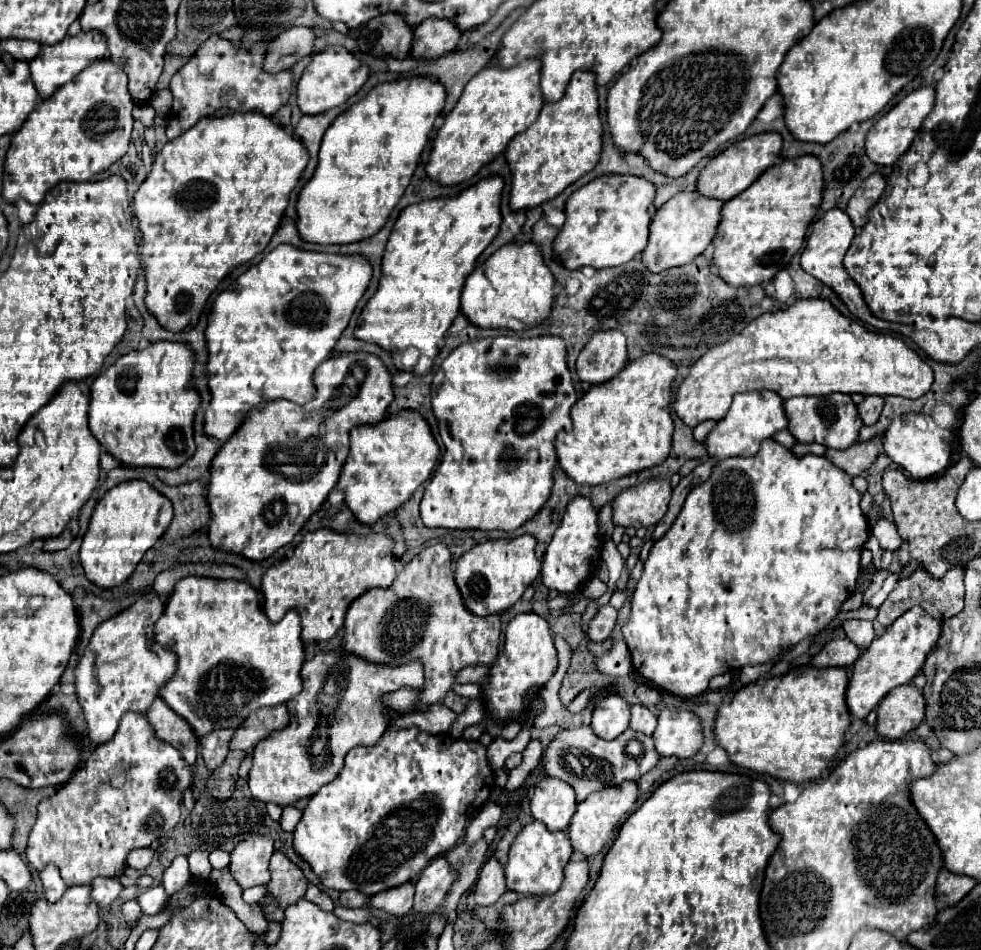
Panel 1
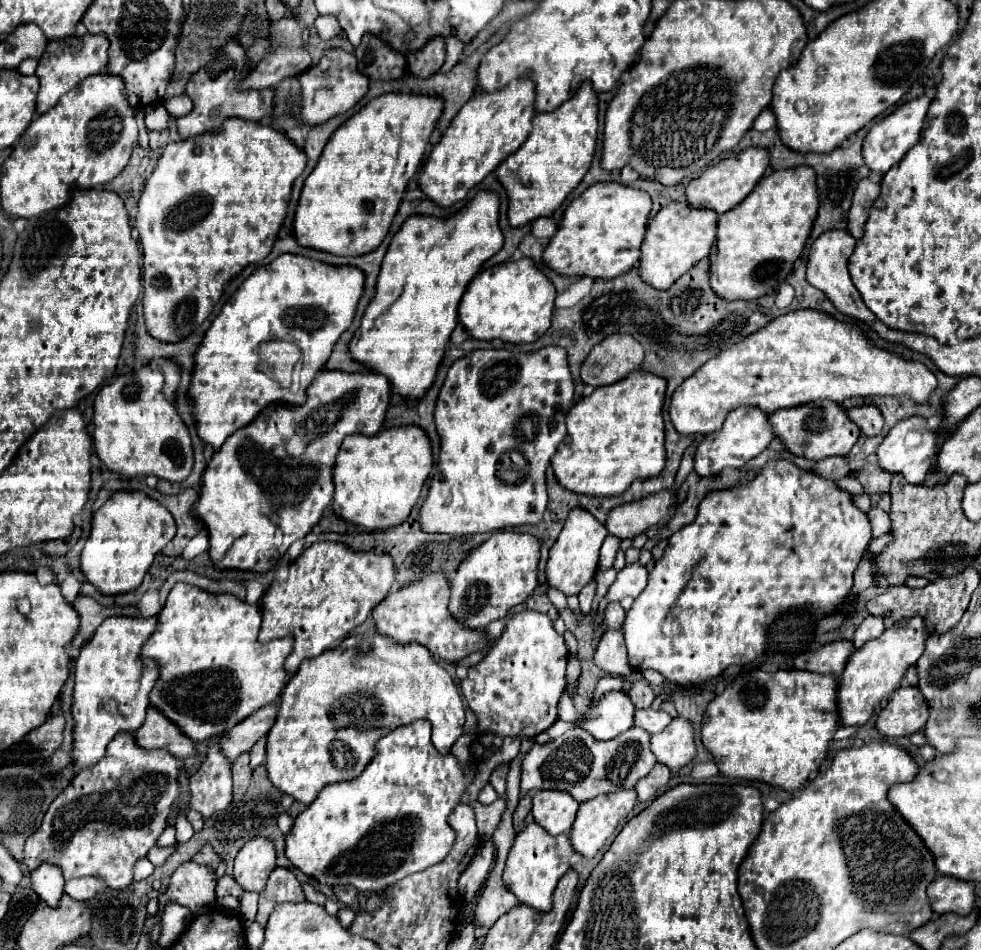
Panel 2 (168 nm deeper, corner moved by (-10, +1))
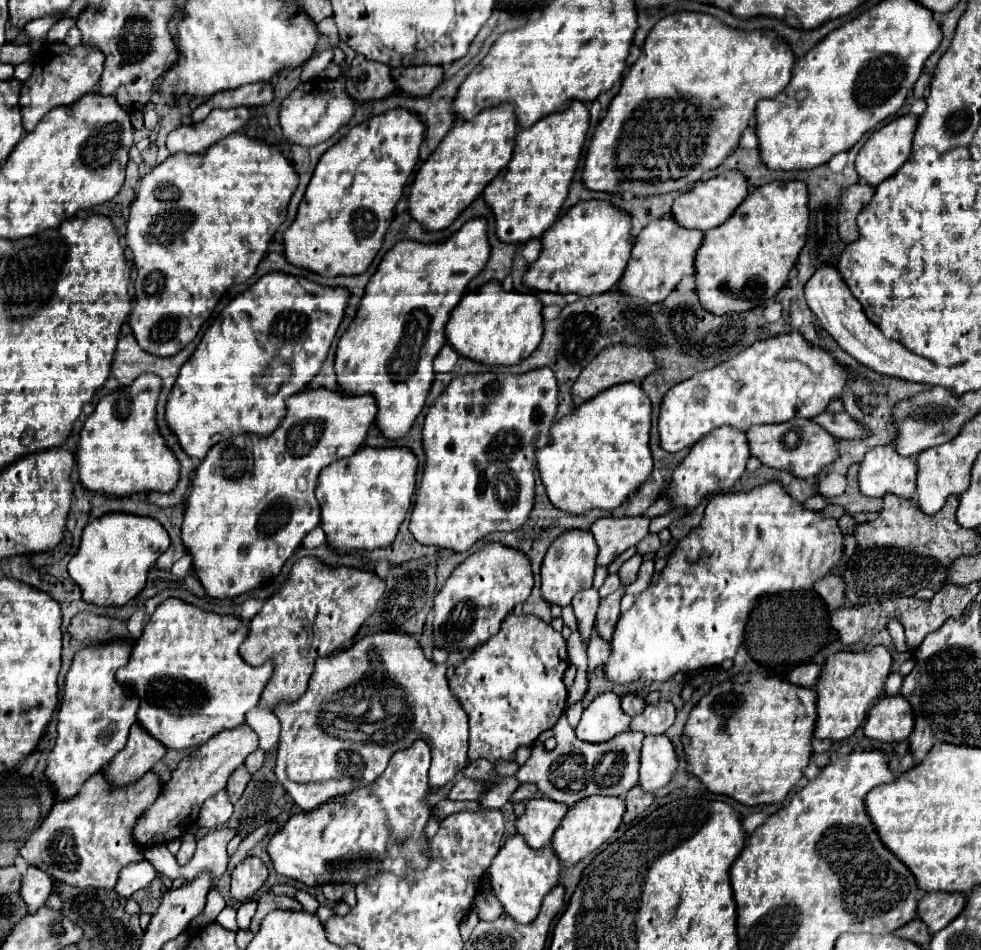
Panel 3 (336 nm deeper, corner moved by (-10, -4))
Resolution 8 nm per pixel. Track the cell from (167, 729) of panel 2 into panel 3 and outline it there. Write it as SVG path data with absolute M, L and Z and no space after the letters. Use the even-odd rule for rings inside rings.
M134 724L128 736L128 744L120 754L116 754L116 758L112 758L104 774L112 786L128 786L146 774L164 754L166 748L160 746L160 742L156 742L146 730Z

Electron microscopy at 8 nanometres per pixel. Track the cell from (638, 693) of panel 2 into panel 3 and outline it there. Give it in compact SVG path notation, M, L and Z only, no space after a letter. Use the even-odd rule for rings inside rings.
M626 694L626 696L622 696L622 710L624 710L628 716L636 716L636 714L640 714L640 712L644 710L644 706L646 706L646 702L644 702L642 698L634 696L634 694Z

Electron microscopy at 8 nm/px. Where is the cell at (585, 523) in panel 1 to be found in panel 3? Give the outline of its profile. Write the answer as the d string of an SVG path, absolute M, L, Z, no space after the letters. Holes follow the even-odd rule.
M572 530L572 534L560 534L556 542L548 548L544 560L542 560L542 598L548 604L568 606L576 592L592 586L592 576L596 570L596 542L590 532Z

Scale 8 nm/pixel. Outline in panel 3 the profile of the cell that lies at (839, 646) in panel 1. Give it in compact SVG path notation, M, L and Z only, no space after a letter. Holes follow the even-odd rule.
M800 664L800 666L796 666L796 668L786 676L786 680L788 680L790 684L796 684L796 686L814 688L816 682L818 682L818 674L820 674L820 666L818 666L818 664Z

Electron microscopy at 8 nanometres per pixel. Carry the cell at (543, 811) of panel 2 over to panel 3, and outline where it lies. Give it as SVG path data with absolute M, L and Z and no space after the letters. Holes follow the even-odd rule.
M532 798L526 802L526 810L522 816L514 820L516 832L524 836L526 844L534 850L550 844L550 838L564 818L568 806L548 800L548 798Z

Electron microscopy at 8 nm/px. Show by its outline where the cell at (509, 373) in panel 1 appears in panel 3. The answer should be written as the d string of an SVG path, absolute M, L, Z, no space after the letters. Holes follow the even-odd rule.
M540 368L520 376L484 372L454 378L430 406L424 420L422 446L426 464L408 526L412 536L426 546L466 552L486 534L518 530L532 510L534 454L540 446L550 442L550 426L554 422L556 408L558 390L552 370Z

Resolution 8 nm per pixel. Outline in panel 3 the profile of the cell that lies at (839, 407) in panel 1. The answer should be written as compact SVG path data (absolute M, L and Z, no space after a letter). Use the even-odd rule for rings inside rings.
M794 418L792 422L782 424L764 424L764 426L752 426L746 432L750 454L762 462L762 466L774 468L774 470L786 470L794 478L806 480L814 478L822 468L832 464L838 458L836 450L836 438L832 438L828 432L820 430L812 420L808 418Z

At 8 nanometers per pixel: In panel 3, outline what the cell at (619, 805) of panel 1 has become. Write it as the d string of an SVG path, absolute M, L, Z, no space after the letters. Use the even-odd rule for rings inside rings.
M588 796L568 808L560 826L556 828L550 846L562 862L578 862L606 842L620 826L624 814L624 800L618 796Z

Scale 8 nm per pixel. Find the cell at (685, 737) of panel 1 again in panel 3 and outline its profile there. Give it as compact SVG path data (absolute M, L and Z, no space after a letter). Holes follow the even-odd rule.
M664 734L646 736L640 752L638 786L646 792L654 792L666 786L672 780L676 766L678 758L674 752L674 744Z

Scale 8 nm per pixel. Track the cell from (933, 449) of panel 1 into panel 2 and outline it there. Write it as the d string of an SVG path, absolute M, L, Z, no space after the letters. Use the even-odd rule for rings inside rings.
M906 417L898 421L882 445L876 449L878 453L878 463L882 469L890 473L902 473L908 483L922 483L926 473L936 465L938 457L938 433L932 429L926 429L926 419L924 417Z

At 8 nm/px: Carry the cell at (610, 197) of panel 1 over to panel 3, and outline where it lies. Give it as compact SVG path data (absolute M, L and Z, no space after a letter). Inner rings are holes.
M606 200L578 202L544 232L540 238L542 252L538 260L528 266L522 284L534 292L578 296L604 294L612 290L620 280L620 274L624 274L624 266L632 252L630 226L630 216Z

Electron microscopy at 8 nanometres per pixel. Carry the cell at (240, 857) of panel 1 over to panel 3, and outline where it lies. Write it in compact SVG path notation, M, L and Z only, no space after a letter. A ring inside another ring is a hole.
M248 856L242 864L238 864L232 872L230 894L238 902L246 902L256 896L256 892L264 886L268 878L268 870L264 862L256 856Z

